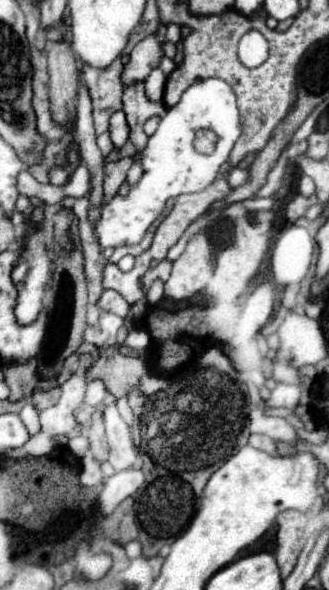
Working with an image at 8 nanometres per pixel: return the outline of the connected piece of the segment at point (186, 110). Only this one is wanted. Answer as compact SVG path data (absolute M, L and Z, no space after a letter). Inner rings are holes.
M202 79L190 85L180 97L180 101L166 111L156 133L148 139L142 151L144 175L140 177L140 181L130 187L130 193L126 197L114 195L104 205L100 223L96 225L96 237L100 247L122 247L140 243L148 227L162 215L170 197L202 191L216 179L220 165L228 159L240 133L242 127L236 107L236 95L226 81ZM200 129L210 129L218 135L216 149L210 155L196 153L196 149L192 147L194 135Z

